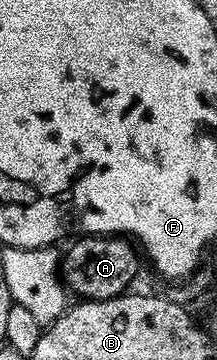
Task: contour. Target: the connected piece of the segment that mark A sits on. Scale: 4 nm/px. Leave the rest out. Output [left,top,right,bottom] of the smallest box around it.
[60,235,139,301]

